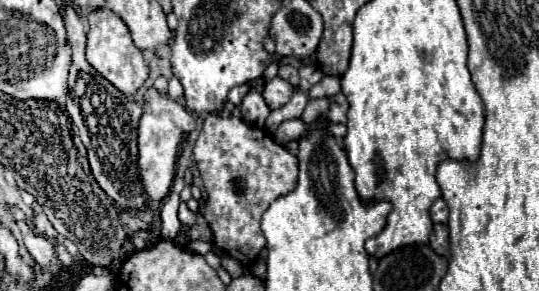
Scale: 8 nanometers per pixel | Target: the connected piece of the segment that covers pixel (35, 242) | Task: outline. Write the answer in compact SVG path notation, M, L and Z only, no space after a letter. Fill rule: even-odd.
M18 223L20 229L22 229L22 237L24 237L24 245L28 249L28 253L32 255L32 259L36 261L36 265L40 267L46 267L54 255L56 255L56 249L54 249L54 241L44 237L44 235L38 235L34 233L26 223Z

